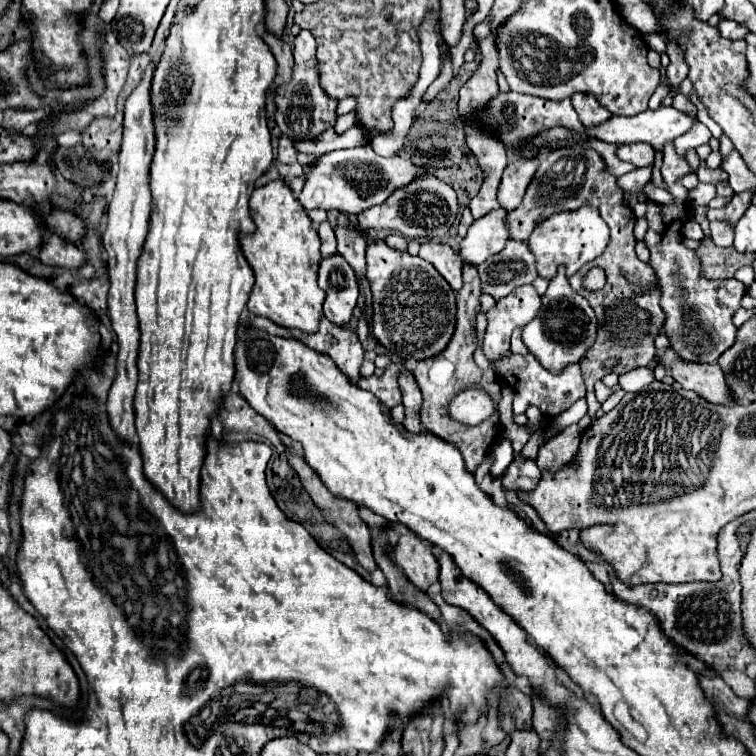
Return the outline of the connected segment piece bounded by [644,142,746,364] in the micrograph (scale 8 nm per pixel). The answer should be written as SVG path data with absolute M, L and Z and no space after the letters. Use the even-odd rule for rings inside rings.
M674 142L664 144L664 164L662 164L662 180L666 190L672 194L672 204L656 204L648 202L646 220L648 230L644 242L650 250L648 264L656 274L656 286L660 290L660 306L666 314L666 322L662 332L670 338L670 348L676 352L680 360L686 362L708 362L714 364L734 342L736 342L736 326L732 324L732 314L738 310L742 296L746 294L746 286L736 278L728 280L708 280L700 270L700 260L694 256L694 250L684 246L682 226L688 220L688 190L682 186L680 178L690 174L690 164L676 154Z

